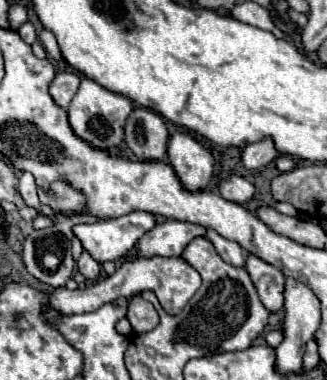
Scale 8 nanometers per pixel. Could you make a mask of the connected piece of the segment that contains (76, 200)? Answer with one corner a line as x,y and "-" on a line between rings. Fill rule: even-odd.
66,180
56,182
56,198
46,198
42,188
38,188
38,198
54,212
78,212
86,208
86,196
80,190
72,188

